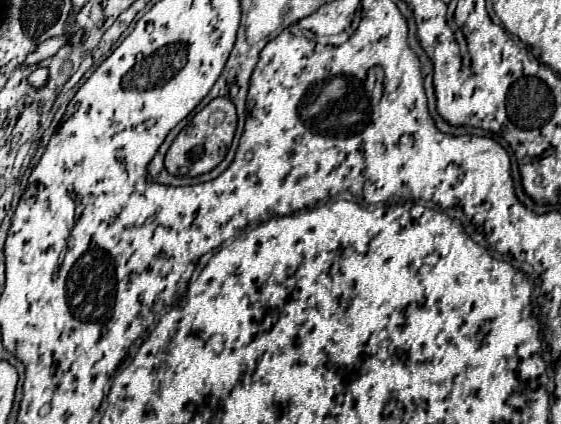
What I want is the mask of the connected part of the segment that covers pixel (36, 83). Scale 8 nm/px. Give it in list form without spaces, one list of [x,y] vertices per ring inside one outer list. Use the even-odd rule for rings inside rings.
[[[35,68],[31,74],[29,74],[29,86],[39,90],[39,88],[45,88],[47,86],[47,80],[49,80],[49,70],[47,68]]]

